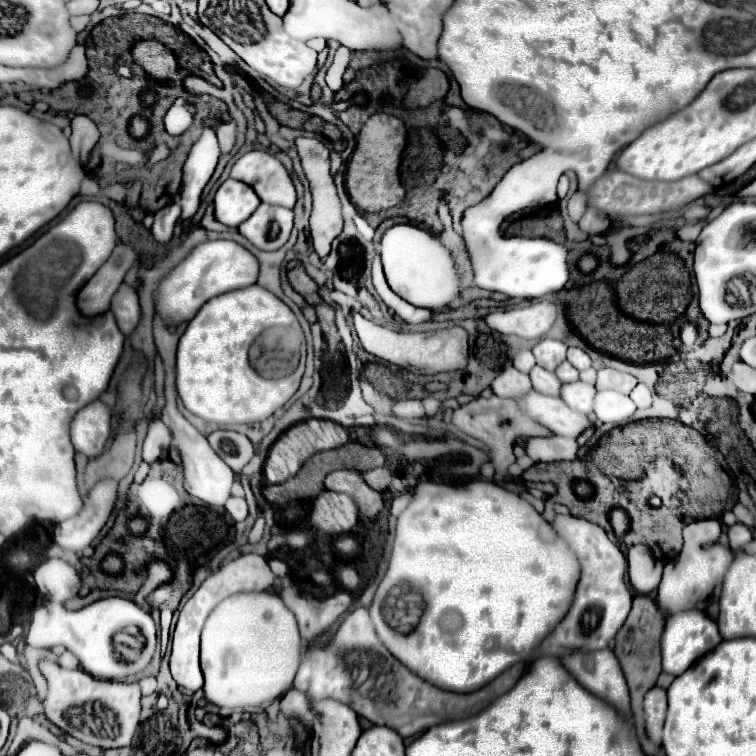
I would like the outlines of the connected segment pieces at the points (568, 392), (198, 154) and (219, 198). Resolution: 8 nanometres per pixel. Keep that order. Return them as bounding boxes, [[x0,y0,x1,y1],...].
[[562,382,596,414],[176,128,220,220],[214,178,260,228]]

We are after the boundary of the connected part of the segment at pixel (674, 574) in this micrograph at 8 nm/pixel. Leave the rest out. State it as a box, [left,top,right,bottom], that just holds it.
[656,542,734,616]

